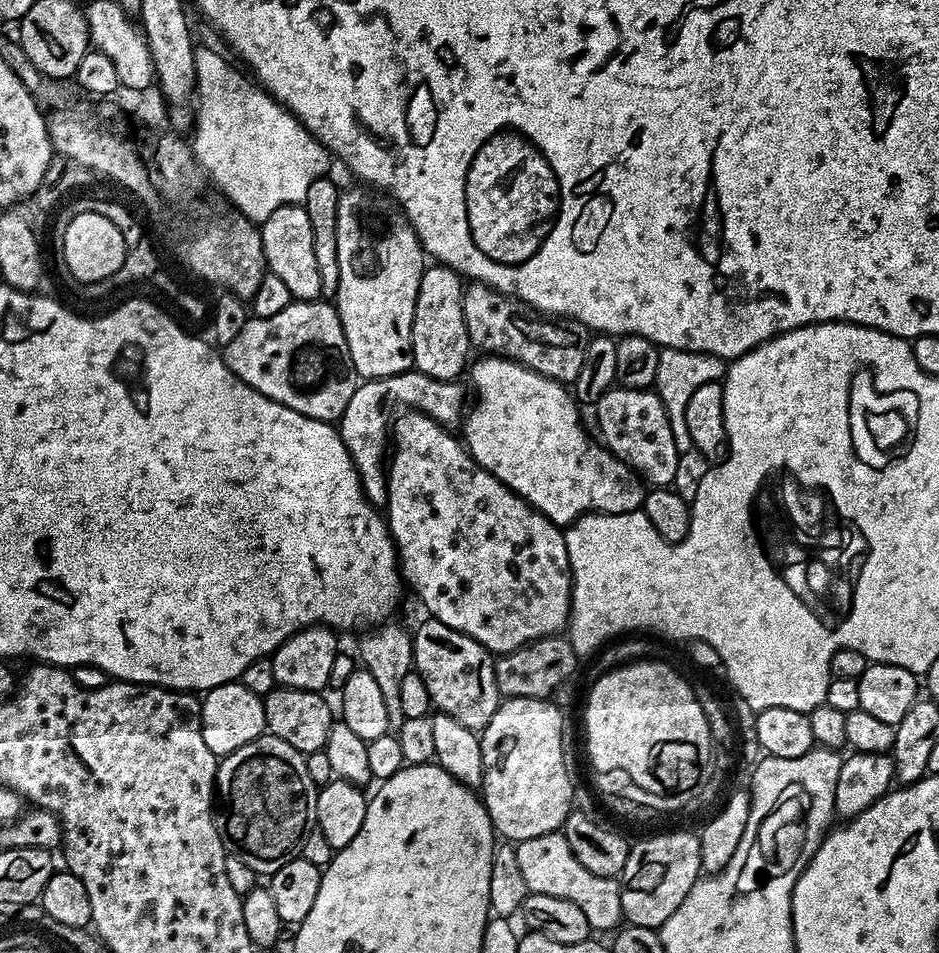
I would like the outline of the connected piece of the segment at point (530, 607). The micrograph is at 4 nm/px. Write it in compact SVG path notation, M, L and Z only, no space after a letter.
M411 410L401 411L390 425L392 453L386 464L386 505L388 504L386 519L388 533L392 536L392 543L396 545L398 563L407 587L411 591L412 588L416 591L417 598L424 603L427 615L431 619L474 638L474 642L478 642L493 654L513 652L523 644L527 644L529 640L563 633L572 614L572 571L561 525L550 522L550 518L531 508L521 496L514 494L505 484L498 482L498 478L494 478L485 468L478 466L463 443L457 437L455 440L448 432L451 431L434 418Z

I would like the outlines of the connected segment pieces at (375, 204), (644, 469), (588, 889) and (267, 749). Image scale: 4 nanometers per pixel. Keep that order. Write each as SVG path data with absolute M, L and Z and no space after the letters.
M356 187L360 188L341 191L338 202L338 290L334 303L342 322L352 369L357 377L377 380L402 374L413 367L414 306L418 298L418 282L422 282L426 267L426 253L408 219L391 199L367 187Z
M613 386L594 405L596 412L596 424L600 427L599 439L608 451L626 466L630 466L633 472L648 486L671 486L674 482L674 470L678 470L678 458L680 453L674 446L674 435L670 426L670 418L667 417L662 398L655 390L649 389L626 389Z
M563 831L526 838L515 845L515 850L529 892L550 894L550 898L566 898L566 902L574 902L574 906L586 914L586 922L590 922L597 933L611 933L621 923L624 915L620 897L621 881L610 876L590 874L590 870L586 870L586 866L574 858L574 850L570 850L570 842L566 842Z
M259 736L254 742L223 757L216 769L214 792L218 797L218 807L214 812L214 823L224 843L225 853L242 858L242 862L258 874L277 872L281 866L286 866L286 862L297 859L304 839L316 823L317 791L318 787L310 780L306 770L305 753L294 750L290 742L282 742L282 738L277 736Z

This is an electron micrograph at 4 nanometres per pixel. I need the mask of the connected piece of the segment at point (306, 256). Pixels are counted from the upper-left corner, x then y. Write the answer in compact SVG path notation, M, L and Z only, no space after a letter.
M290 204L274 210L259 225L259 230L267 271L278 274L278 279L290 289L293 301L321 299L320 287L322 286L322 278L318 275L318 262L314 258L314 230L310 230L310 214L306 214L304 207L299 204Z

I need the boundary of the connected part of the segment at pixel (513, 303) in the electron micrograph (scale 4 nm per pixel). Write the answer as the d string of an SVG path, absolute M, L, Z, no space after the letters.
M469 283L462 294L462 318L466 322L466 334L469 345L477 348L477 353L502 356L509 360L516 360L530 370L542 374L551 380L557 380L565 386L575 385L578 374L582 370L582 358L586 358L586 350L590 339L589 329L575 322L553 322L545 318L529 304L502 292L496 292L485 284Z

